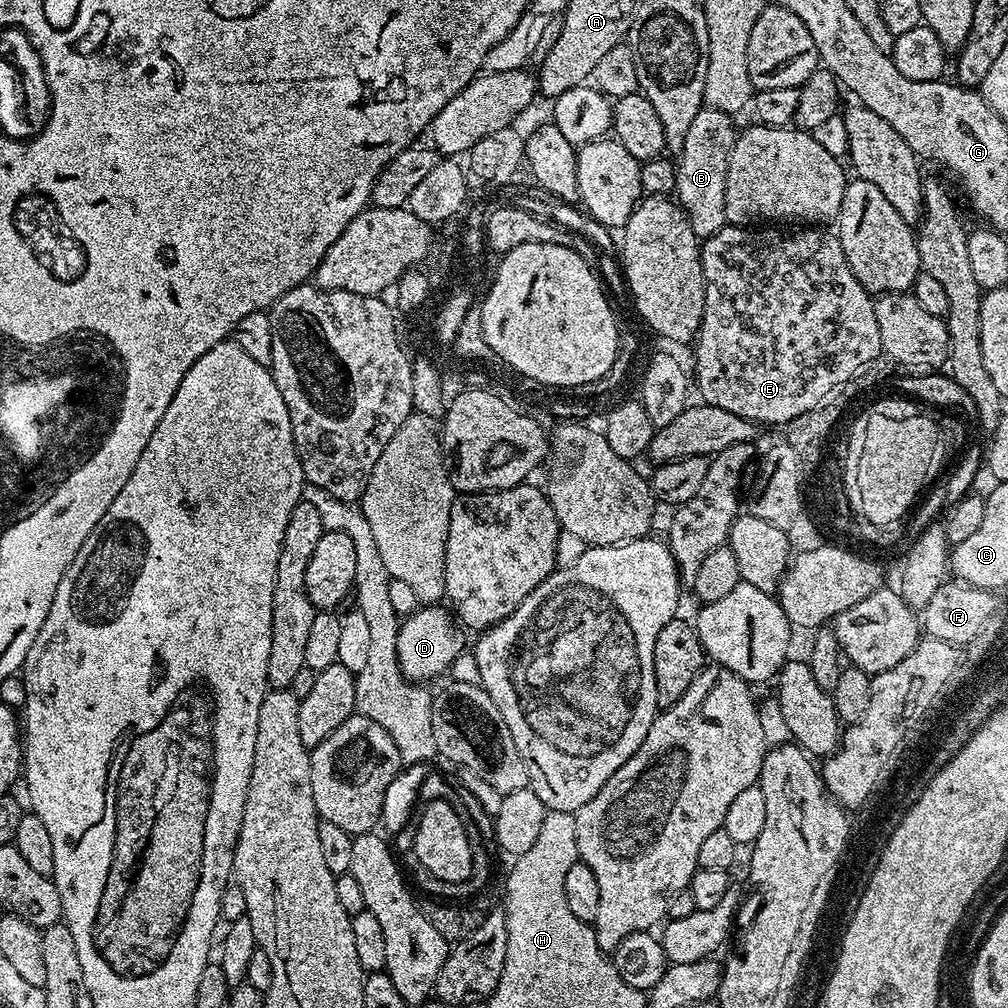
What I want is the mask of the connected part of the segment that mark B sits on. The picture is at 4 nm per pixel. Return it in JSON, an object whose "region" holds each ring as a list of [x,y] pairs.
{"region":[[[703,107],[690,121],[684,149],[678,153],[676,165],[675,199],[690,222],[690,230],[698,238],[707,238],[728,224],[726,218],[726,178],[730,154],[736,145],[738,127],[731,115],[710,107]]]}

